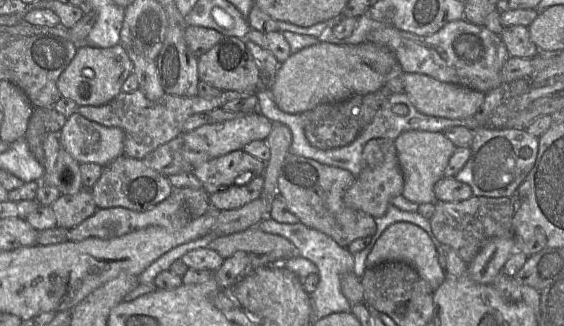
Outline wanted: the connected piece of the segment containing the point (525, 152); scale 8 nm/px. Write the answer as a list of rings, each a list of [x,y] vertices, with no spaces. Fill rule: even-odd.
[[[479,127],[469,148],[470,157],[455,178],[468,184],[474,196],[513,197],[536,162],[539,137],[523,129]]]

